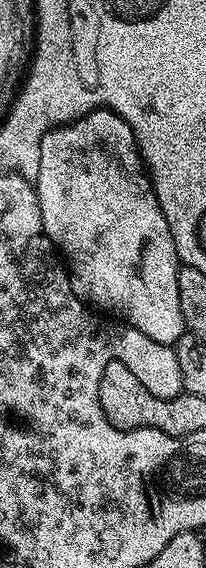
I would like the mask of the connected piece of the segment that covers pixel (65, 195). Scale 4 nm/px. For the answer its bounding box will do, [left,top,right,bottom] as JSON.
[33,108,185,346]

